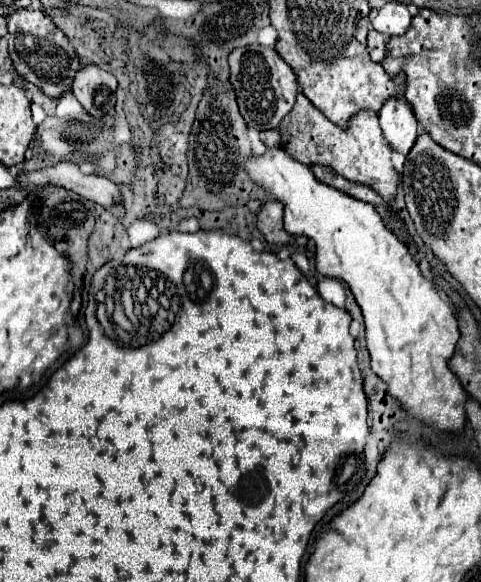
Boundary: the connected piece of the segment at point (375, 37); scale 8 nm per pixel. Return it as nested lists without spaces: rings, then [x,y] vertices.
[[[370,30],[368,32],[368,52],[370,52],[370,58],[376,60],[376,62],[382,62],[384,54],[386,54],[386,44],[388,44],[390,36],[388,34],[382,34],[378,30]]]

